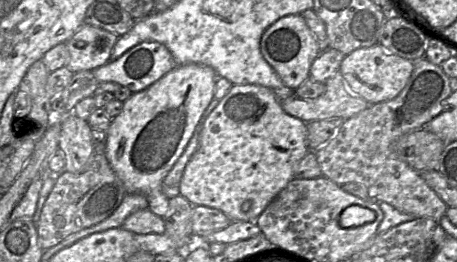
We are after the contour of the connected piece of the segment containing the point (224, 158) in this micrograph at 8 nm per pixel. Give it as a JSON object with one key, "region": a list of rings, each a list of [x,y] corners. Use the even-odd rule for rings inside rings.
{"region":[[[234,84],[203,124],[197,148],[180,181],[180,195],[193,206],[222,211],[232,222],[256,222],[270,202],[295,178],[296,166],[309,150],[307,123],[287,114],[273,90],[257,84]]]}

